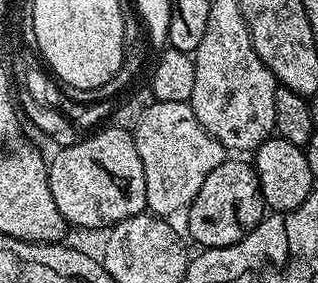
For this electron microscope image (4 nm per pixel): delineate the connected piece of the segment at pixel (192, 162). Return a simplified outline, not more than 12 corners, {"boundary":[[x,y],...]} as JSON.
{"boundary":[[154,100],[133,141],[145,204],[188,210],[227,151],[188,101]]}

